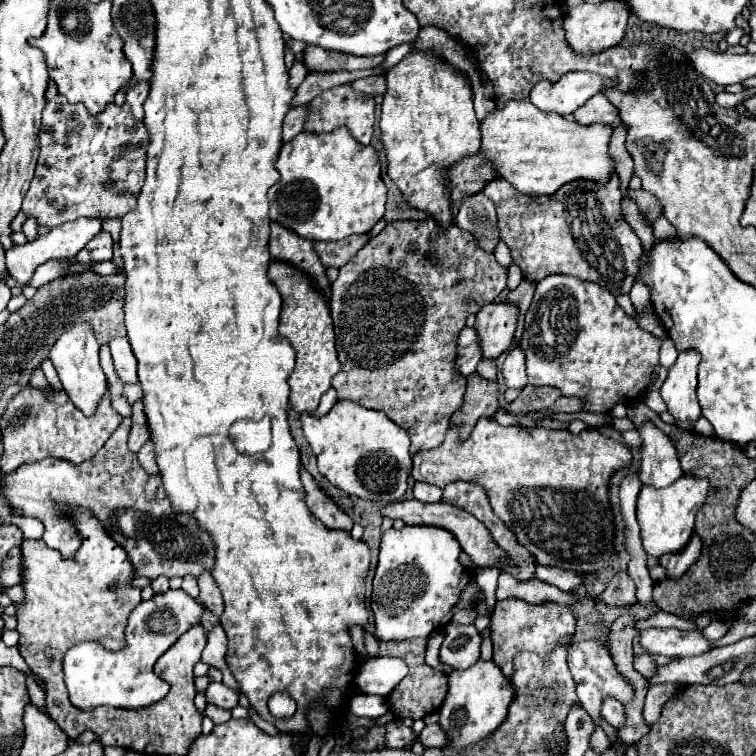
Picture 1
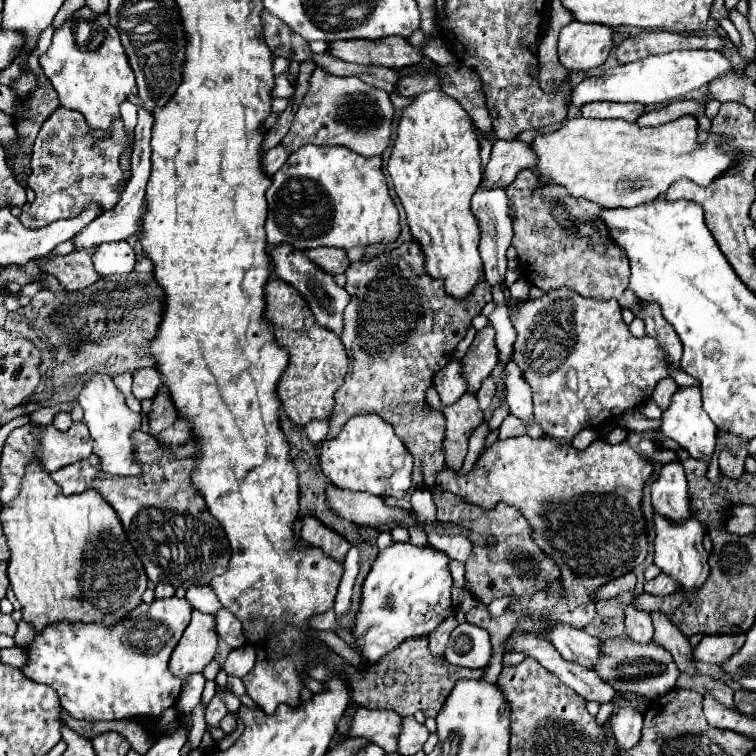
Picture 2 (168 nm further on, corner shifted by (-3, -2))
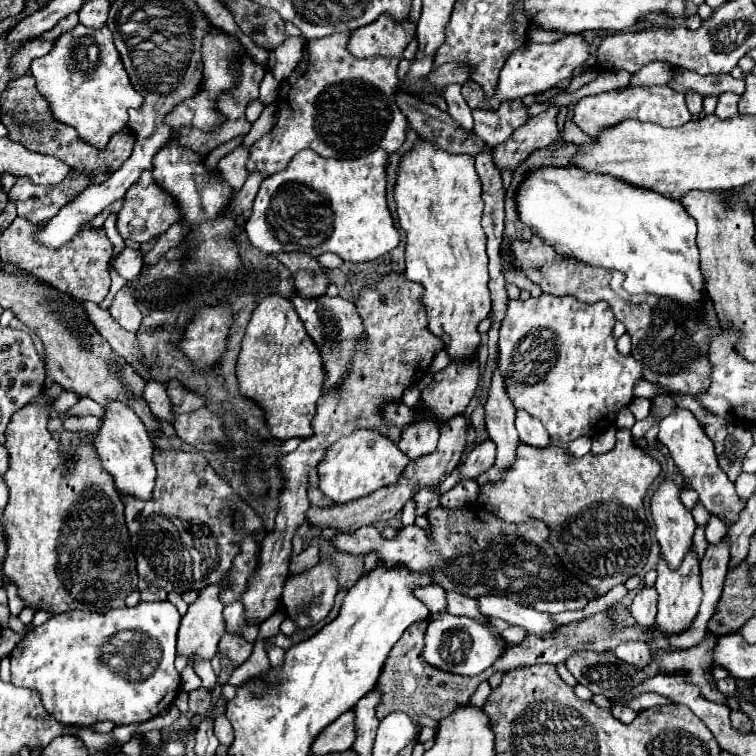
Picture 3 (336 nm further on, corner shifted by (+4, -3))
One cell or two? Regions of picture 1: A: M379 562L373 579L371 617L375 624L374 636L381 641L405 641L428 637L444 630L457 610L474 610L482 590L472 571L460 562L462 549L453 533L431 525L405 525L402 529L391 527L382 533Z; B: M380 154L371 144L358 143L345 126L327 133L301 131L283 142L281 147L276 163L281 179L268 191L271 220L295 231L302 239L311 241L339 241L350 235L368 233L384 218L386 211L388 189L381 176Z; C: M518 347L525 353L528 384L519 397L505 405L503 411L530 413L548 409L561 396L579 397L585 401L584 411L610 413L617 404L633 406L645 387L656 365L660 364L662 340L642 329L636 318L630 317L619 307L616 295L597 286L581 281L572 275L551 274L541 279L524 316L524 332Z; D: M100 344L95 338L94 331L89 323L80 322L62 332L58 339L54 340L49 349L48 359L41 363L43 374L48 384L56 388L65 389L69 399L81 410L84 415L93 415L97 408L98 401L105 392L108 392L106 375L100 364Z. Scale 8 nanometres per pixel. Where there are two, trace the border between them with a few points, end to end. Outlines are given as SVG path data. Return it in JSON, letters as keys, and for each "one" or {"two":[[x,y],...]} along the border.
{"A":"one","B":"one","C":{"two":[[528,384],[554,386],[562,395]]},"D":{"two":[[48,357],[54,366],[62,387]]}}

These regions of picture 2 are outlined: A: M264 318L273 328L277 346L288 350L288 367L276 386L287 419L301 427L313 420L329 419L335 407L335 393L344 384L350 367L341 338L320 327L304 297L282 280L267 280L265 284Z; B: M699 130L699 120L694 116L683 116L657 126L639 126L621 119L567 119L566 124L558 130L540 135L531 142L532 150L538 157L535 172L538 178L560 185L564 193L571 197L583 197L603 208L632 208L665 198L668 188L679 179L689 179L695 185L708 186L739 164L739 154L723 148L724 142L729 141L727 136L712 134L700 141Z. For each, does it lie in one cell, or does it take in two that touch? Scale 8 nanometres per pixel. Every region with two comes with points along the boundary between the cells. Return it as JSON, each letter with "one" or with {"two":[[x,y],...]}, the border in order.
{"A":"one","B":"one"}

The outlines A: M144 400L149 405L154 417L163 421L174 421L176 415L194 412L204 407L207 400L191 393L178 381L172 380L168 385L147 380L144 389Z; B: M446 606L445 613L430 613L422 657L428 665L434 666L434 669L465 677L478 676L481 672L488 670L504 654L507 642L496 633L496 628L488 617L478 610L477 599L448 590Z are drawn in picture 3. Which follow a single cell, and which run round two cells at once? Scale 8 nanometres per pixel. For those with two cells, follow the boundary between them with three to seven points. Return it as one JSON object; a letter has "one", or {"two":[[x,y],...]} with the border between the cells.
{"A":{"two":[[166,385],[165,390],[170,402],[171,412],[174,416]]},"B":{"two":[[446,612],[475,619],[482,622],[495,633]]}}

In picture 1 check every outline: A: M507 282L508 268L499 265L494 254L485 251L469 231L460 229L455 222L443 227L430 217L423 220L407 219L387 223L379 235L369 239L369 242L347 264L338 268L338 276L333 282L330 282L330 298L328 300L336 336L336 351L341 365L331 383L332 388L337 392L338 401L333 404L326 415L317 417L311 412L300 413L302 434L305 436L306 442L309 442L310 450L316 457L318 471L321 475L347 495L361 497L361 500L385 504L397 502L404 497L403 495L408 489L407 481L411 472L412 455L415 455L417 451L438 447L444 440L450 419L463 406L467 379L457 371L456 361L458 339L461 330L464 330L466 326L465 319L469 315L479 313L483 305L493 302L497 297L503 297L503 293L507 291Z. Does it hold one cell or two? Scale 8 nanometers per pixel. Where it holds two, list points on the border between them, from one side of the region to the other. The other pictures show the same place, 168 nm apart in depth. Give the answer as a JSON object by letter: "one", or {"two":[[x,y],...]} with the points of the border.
{"A":{"two":[[338,400],[353,400],[367,408],[382,410],[407,433],[411,456]]}}

